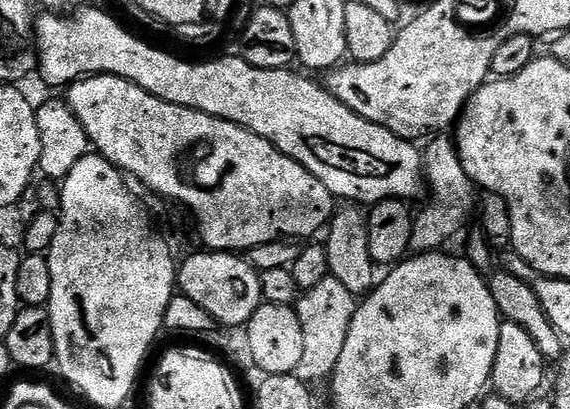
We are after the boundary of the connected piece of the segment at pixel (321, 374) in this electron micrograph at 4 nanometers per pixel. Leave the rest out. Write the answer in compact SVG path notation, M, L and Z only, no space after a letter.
M327 276L317 283L317 287L306 290L294 306L296 315L301 319L301 332L305 338L305 347L301 354L301 363L297 363L295 377L308 383L323 382L330 378L337 367L337 359L341 359L341 350L345 348L345 339L349 335L349 323L353 323L353 315L357 308L357 299L344 284L339 283L335 277Z

